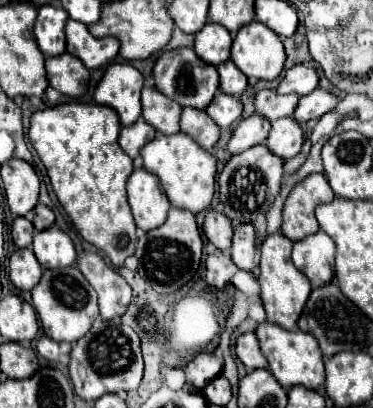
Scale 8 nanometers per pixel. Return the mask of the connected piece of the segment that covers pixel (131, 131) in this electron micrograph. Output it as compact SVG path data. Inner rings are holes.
M140 118L136 124L122 128L120 132L120 148L132 158L136 160L140 154L140 148L150 142L156 136L156 130L144 122L144 118Z

